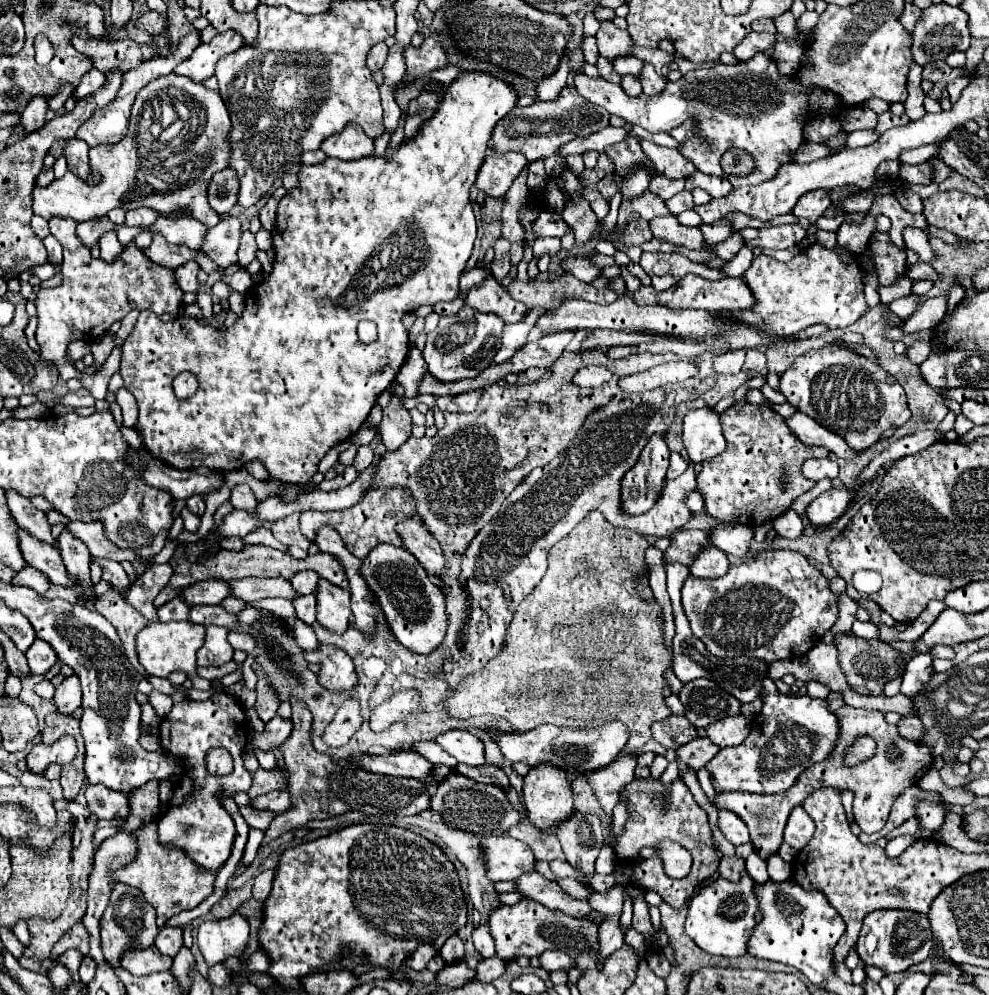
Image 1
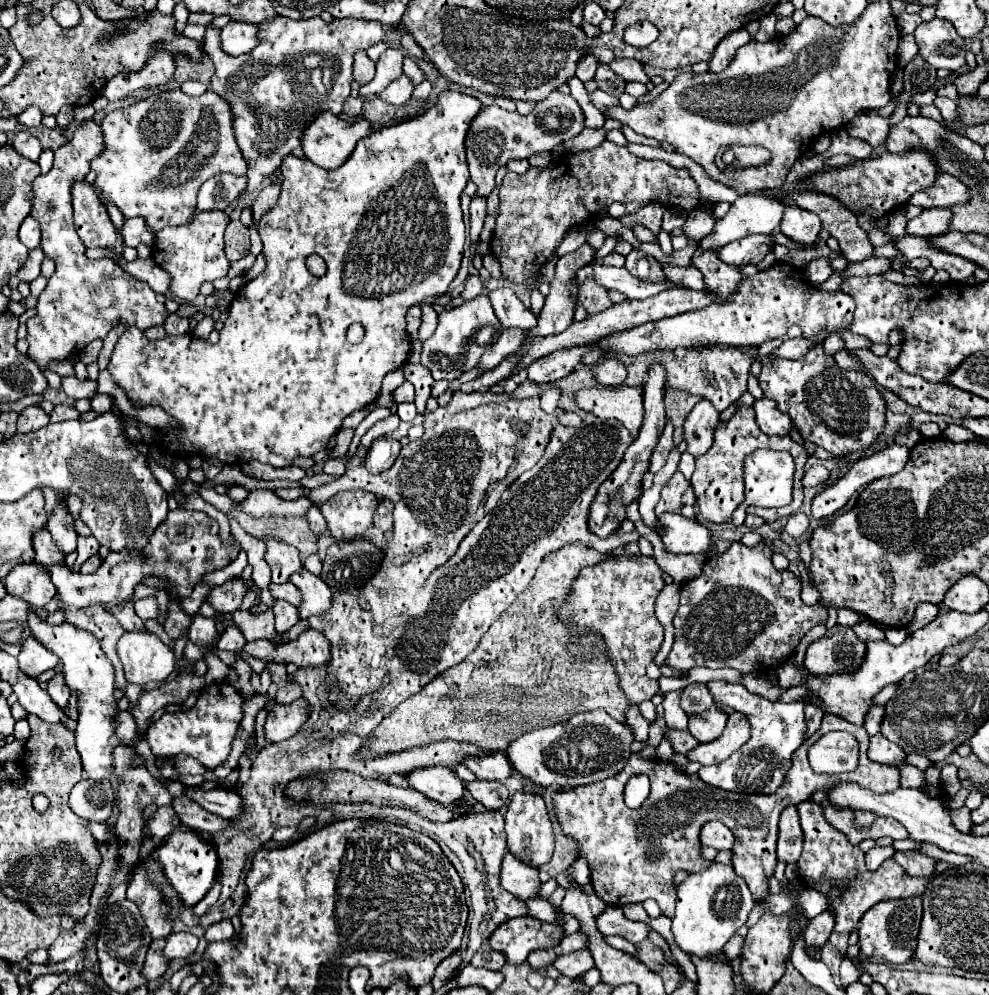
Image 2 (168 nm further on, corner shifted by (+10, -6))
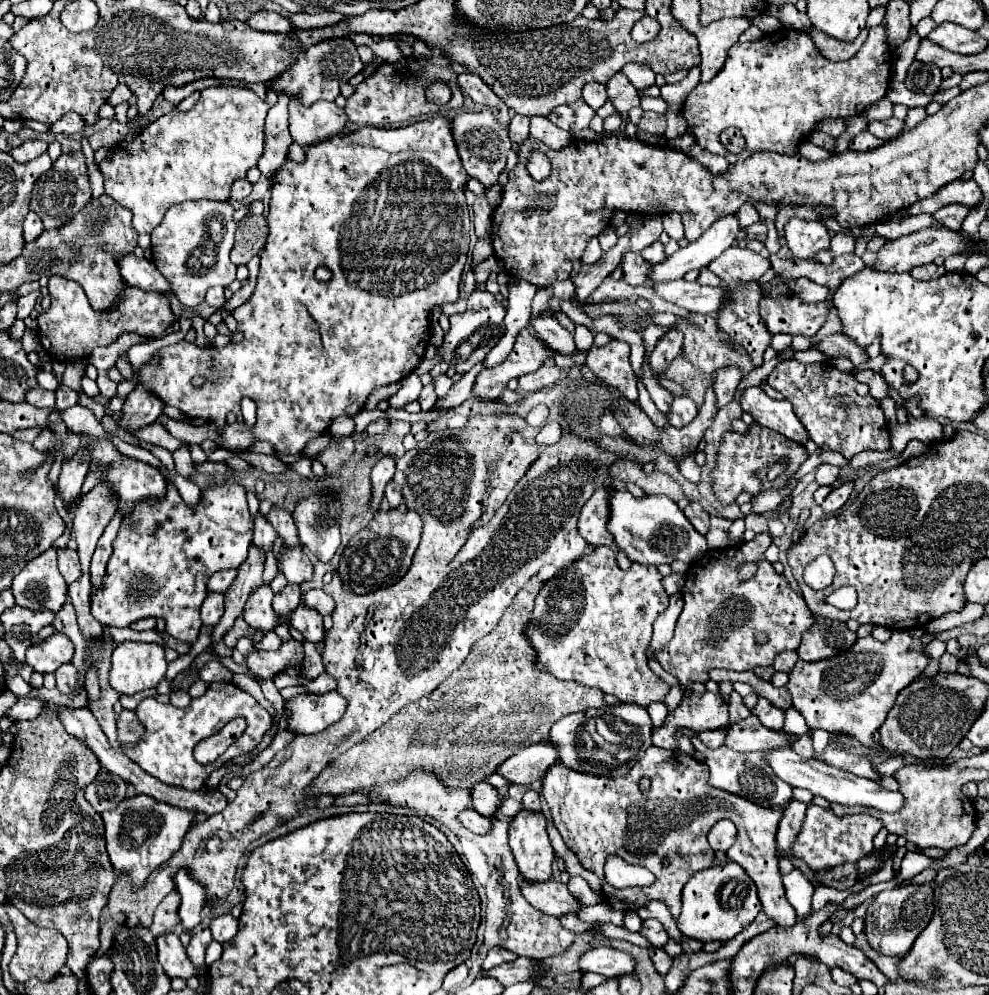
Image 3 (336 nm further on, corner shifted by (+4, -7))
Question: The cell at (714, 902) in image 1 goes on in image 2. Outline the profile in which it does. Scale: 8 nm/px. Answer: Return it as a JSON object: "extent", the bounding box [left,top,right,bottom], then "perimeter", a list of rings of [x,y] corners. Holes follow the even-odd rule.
{"extent":[672,862,754,958],"perimeter":[[[712,862],[710,868],[698,874],[690,874],[680,884],[676,914],[672,918],[672,934],[686,954],[700,958],[718,956],[722,952],[722,946],[736,934],[742,924],[746,924],[752,906],[754,896],[750,894],[748,884],[734,872],[734,868]]]}

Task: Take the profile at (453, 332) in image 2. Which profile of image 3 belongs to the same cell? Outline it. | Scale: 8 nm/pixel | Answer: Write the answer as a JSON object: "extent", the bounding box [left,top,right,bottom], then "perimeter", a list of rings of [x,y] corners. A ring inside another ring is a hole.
{"extent":[414,289,506,377],"perimeter":[[[474,289],[468,297],[468,309],[462,315],[452,315],[450,317],[450,331],[444,335],[444,343],[438,349],[434,359],[422,359],[420,365],[414,369],[414,373],[420,377],[428,373],[440,359],[444,359],[456,373],[466,373],[472,369],[476,363],[482,363],[486,353],[500,341],[500,337],[506,333],[504,327],[504,315],[506,309],[502,301],[498,301],[492,293]]]}

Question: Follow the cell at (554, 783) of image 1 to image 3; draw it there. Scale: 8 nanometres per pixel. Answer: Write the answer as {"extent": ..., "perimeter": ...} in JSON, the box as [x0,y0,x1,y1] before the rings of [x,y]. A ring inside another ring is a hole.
{"extent":[508,809,554,883],"perimeter":[[[522,809],[510,821],[508,837],[522,879],[534,883],[548,881],[552,875],[554,849],[546,833],[544,815]]]}

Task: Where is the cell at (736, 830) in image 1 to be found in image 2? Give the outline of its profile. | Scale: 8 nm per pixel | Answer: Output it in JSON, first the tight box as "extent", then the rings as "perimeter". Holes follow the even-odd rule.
{"extent":[700,822,734,850],"perimeter":[[[706,822],[700,832],[700,840],[704,846],[712,846],[716,850],[732,850],[734,834],[722,822]]]}

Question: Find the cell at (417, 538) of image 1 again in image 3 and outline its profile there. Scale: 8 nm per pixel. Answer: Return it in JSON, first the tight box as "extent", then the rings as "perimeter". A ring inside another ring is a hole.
{"extent":[386,481,402,507],"perimeter":[[[390,481],[386,485],[386,499],[388,499],[390,507],[400,507],[400,503],[402,503],[402,489],[400,489],[398,483]]]}

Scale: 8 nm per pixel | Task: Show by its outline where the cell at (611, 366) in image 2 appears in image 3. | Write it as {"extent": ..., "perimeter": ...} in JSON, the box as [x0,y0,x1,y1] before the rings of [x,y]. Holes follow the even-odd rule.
{"extent":[586,341,638,401],"perimeter":[[[610,341],[604,347],[592,345],[586,353],[586,365],[604,379],[608,385],[616,387],[626,399],[638,401],[638,375],[630,365],[630,345],[624,341]]]}

